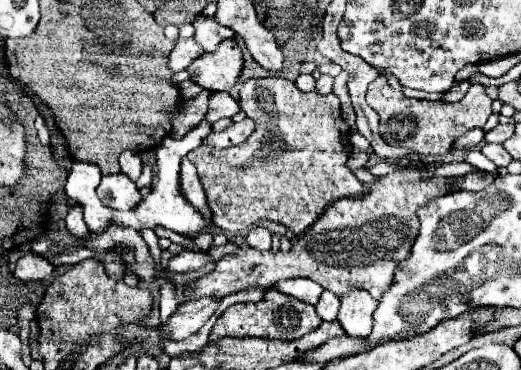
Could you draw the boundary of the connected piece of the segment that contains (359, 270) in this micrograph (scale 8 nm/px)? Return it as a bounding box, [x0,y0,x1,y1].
[186,162,494,300]

